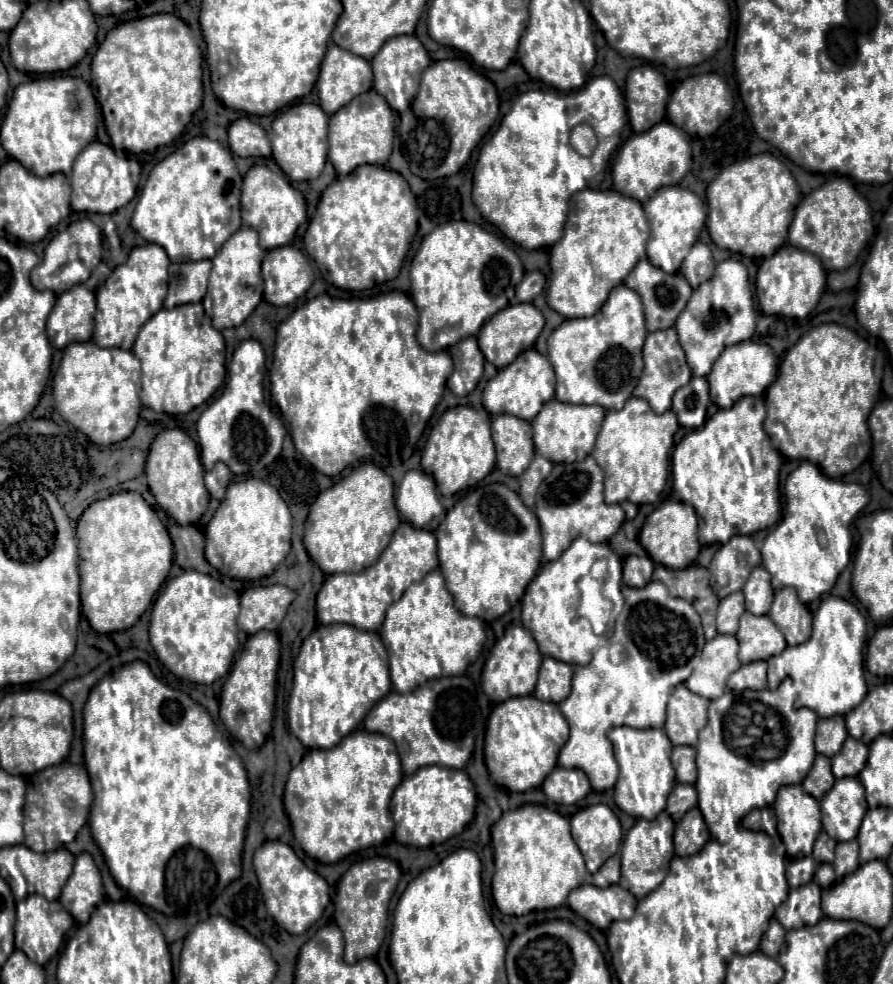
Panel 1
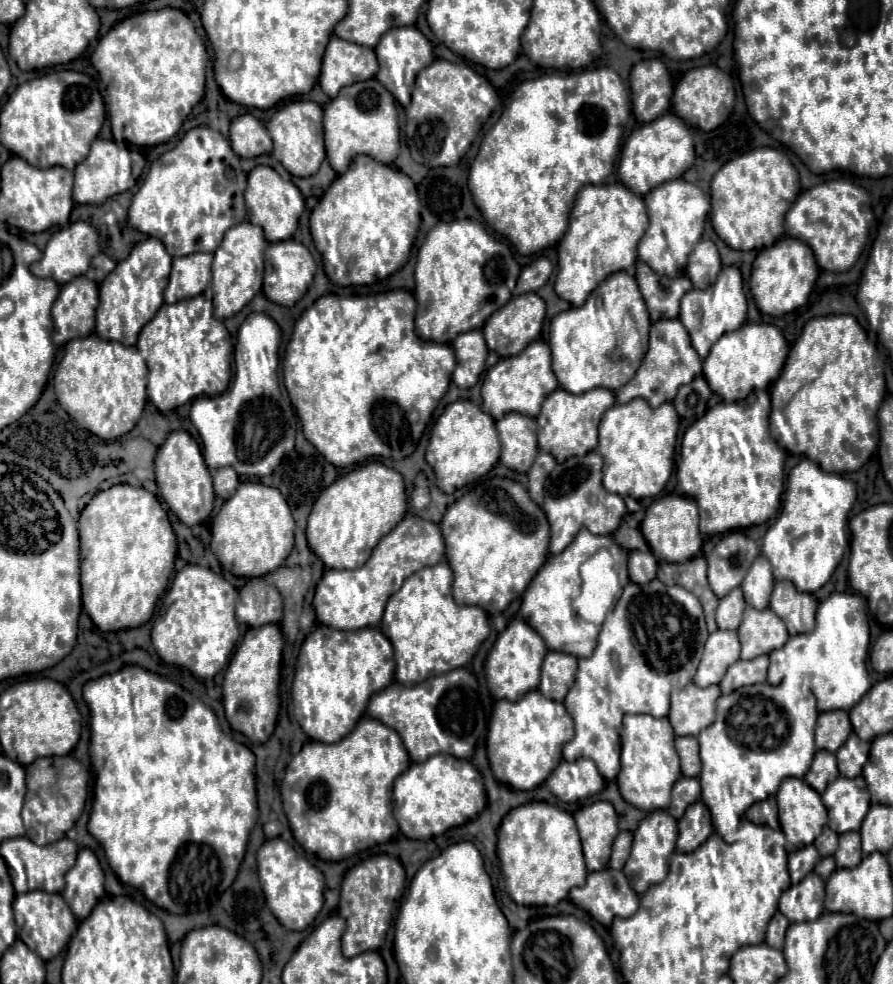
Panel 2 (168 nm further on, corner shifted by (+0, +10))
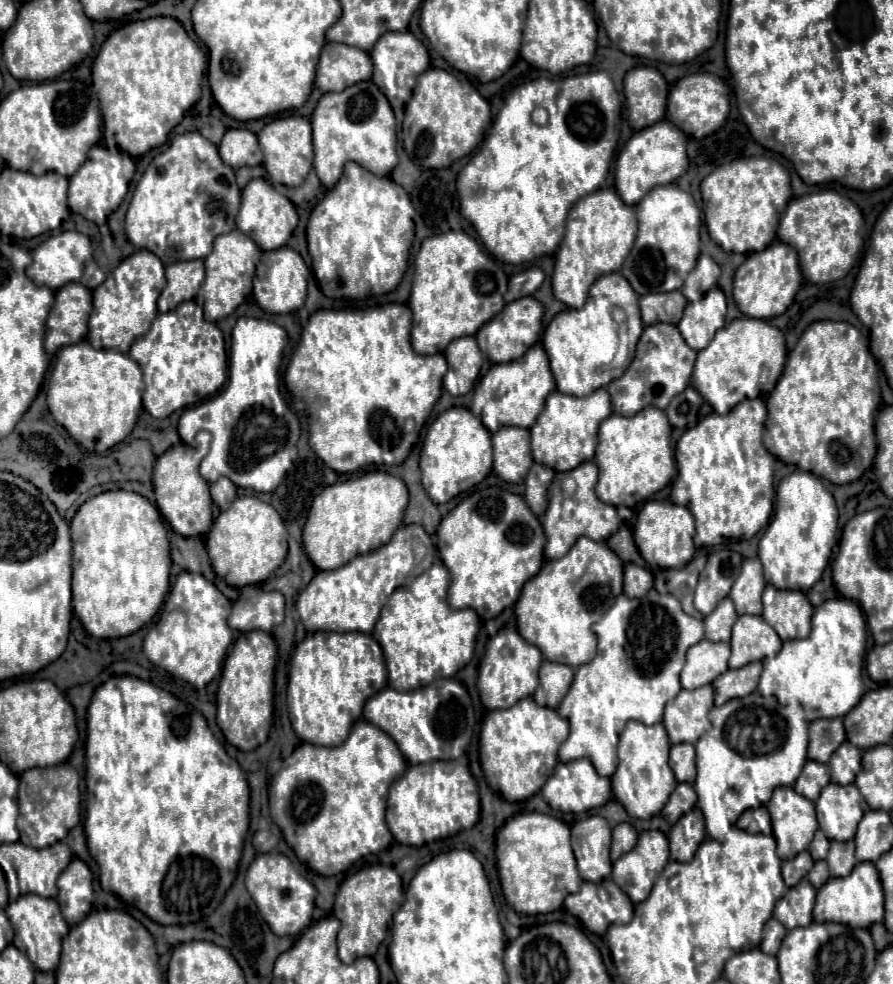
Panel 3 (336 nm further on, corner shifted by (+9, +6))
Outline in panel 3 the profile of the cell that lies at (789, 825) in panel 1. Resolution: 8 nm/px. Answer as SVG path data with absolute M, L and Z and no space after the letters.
M780 786L768 802L768 812L772 818L774 838L778 842L778 856L788 860L804 852L818 830L814 804L796 794L792 786Z

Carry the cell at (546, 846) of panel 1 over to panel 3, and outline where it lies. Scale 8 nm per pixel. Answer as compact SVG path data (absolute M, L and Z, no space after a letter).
M540 812L512 816L496 834L496 858L506 902L518 914L534 916L554 912L568 894L580 890L582 878L578 876L576 858L572 854L570 830L554 816Z

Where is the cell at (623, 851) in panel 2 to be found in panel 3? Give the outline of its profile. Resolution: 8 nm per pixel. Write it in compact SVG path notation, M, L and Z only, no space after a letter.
M622 822L612 830L612 860L620 858L620 854L626 854L632 850L632 846L636 846L636 834L636 828L628 822Z

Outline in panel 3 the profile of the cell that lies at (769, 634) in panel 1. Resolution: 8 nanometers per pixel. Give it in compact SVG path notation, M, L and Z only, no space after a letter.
M740 616L732 628L730 646L732 656L728 664L730 668L740 668L748 662L774 658L782 648L782 640L762 616Z

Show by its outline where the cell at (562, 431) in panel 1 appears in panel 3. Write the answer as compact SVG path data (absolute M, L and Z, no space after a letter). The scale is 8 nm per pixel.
M606 388L592 392L588 398L572 398L554 390L548 396L536 424L530 428L534 462L540 462L542 466L548 466L556 472L566 472L576 468L580 462L592 460L596 450L596 426L600 426L608 414L612 414L612 404Z

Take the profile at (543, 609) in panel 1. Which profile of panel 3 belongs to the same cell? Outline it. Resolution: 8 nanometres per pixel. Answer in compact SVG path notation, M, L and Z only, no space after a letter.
M578 538L570 552L558 560L548 560L542 570L530 578L516 604L518 634L536 646L550 662L572 668L590 662L596 656L594 622L622 594L624 564L606 542Z

